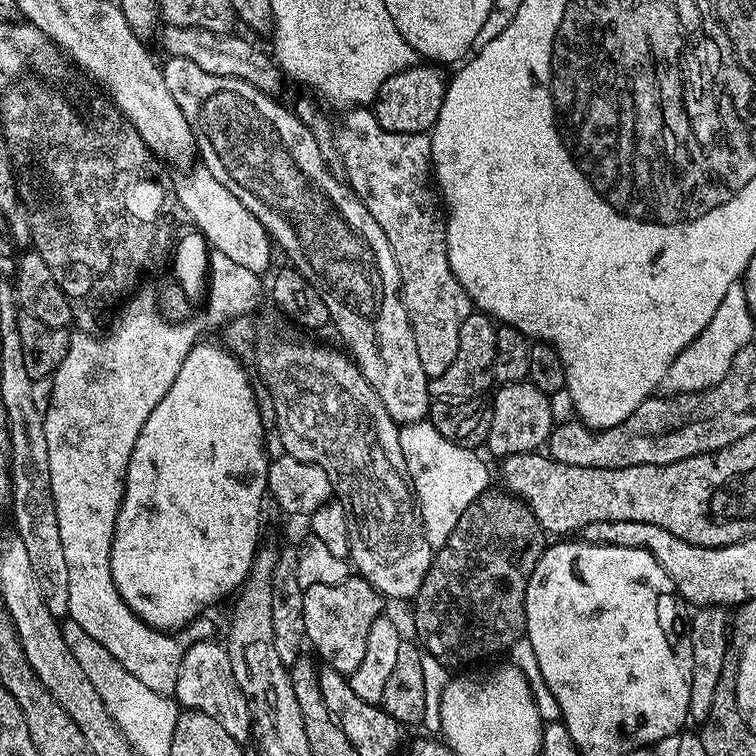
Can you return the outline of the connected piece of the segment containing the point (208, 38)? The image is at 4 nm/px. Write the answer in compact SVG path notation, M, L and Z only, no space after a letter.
M169 24L161 27L158 32L160 44L168 56L186 58L194 62L194 66L202 66L206 74L218 74L238 78L258 90L272 94L279 86L282 73L273 57L267 51L255 48L248 40L236 36L232 32L215 32L198 26L174 26Z

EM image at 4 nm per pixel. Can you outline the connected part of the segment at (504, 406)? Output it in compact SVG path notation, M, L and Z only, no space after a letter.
M502 384L495 389L496 397L490 400L490 430L486 448L496 455L496 458L534 452L543 449L552 435L554 419L552 420L552 404L549 397L533 384Z

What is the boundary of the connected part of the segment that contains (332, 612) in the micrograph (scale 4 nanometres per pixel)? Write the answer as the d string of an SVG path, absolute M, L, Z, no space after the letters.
M356 574L349 575L347 580L337 584L319 584L306 588L302 598L302 614L306 622L306 640L313 648L311 651L321 661L324 659L323 663L327 667L338 670L343 676L351 676L358 666L362 666L370 626L382 614L380 603L380 593Z

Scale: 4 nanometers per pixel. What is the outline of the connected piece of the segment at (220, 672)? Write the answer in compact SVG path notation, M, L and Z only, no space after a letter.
M209 639L190 645L178 670L174 696L185 709L210 714L218 726L226 729L230 738L244 742L252 735L249 707L240 684L234 678L227 647L223 643L216 643L215 639Z

